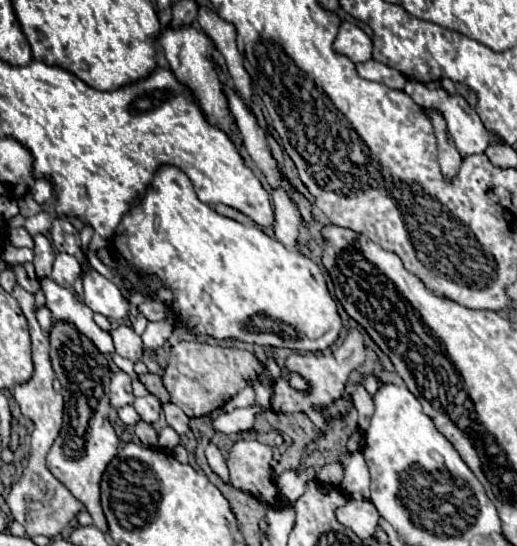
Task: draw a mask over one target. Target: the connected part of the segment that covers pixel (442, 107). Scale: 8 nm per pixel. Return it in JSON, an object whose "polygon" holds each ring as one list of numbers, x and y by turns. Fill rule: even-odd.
{"polygon":[[408,80,408,82,406,82,404,92,406,92,418,106,422,106,422,108,436,108,436,110,444,116,444,120,446,120,446,124,448,124,448,132,450,132,450,136,452,136,452,140,454,140,454,144,456,144,456,148,458,148,458,152,460,152,462,156,484,152,486,146,490,144,488,130,484,128,480,116,478,116,476,110,466,102,466,98,462,98,460,94,454,94,454,96,452,96,452,94,448,94,444,88,440,88,440,90,428,90,424,84,414,82,414,80]]}

